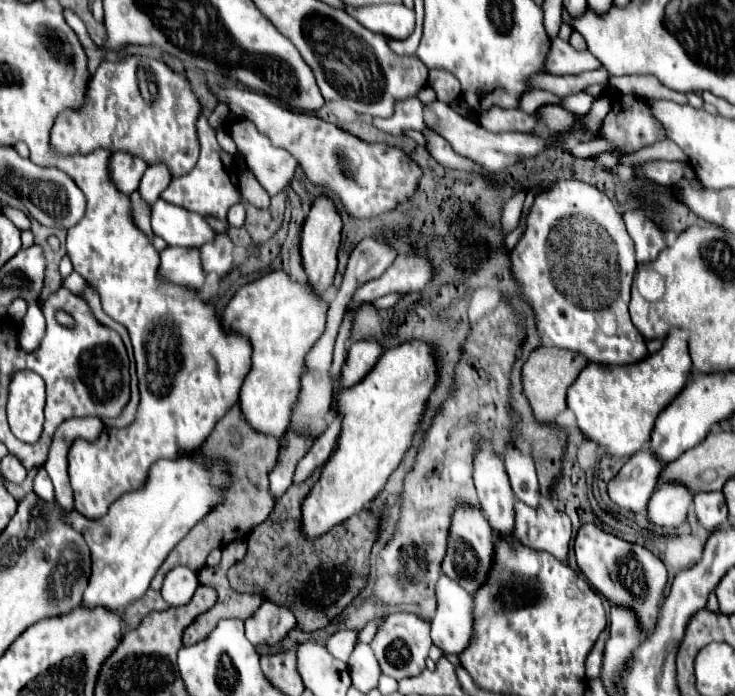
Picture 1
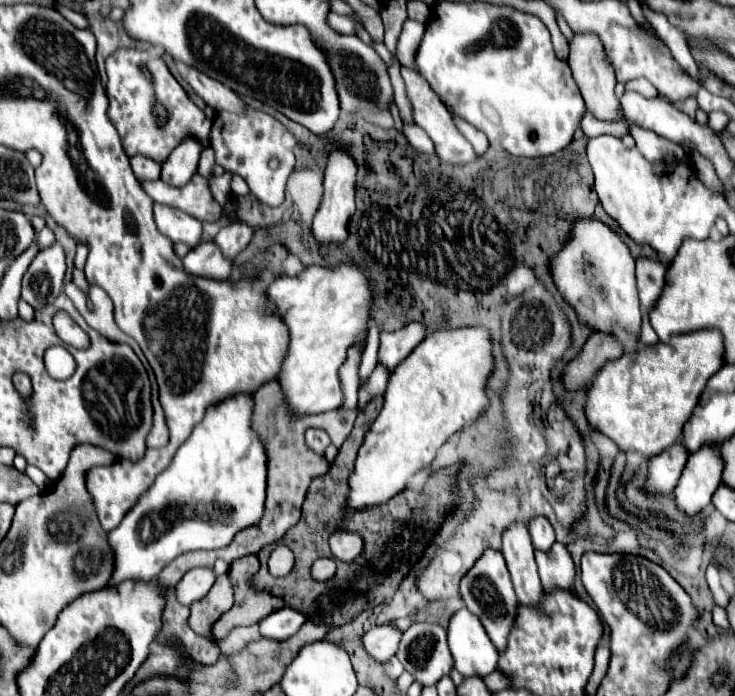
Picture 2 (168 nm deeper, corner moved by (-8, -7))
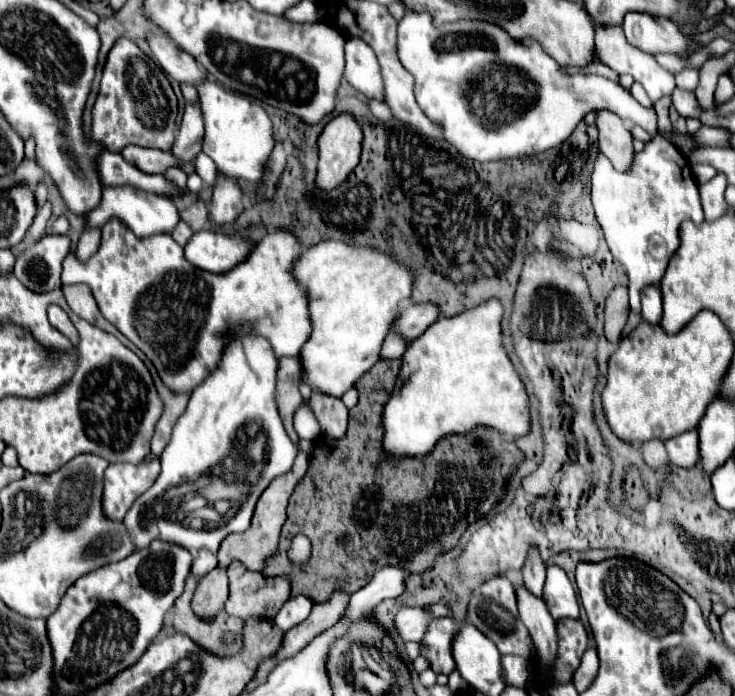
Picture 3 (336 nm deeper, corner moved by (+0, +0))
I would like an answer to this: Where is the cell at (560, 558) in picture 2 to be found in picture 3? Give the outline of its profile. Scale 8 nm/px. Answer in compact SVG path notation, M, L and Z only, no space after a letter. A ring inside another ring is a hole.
M558 566L548 568L546 586L544 586L544 602L556 622L562 618L572 618L572 620L580 618L576 592L568 576Z

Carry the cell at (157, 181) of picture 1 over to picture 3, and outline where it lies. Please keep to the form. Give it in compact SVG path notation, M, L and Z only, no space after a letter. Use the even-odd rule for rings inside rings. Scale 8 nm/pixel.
M186 102L172 154L176 154L182 160L194 160L196 154L202 150L202 136L204 136L204 118L200 112L200 104Z

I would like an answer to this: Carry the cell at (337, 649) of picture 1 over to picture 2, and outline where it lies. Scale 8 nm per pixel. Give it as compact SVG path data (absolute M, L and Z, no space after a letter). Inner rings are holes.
M380 625L380 627L374 627L370 631L366 631L360 639L362 643L362 649L378 663L382 661L388 661L394 653L396 653L396 645L400 641L400 635L402 631L390 627L390 625Z

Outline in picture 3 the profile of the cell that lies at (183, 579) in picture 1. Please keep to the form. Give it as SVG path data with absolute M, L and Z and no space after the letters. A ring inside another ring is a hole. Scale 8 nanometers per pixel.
M200 550L194 558L194 564L192 564L192 574L208 574L210 570L214 570L218 566L218 558L216 554L212 552L206 552L206 550Z

